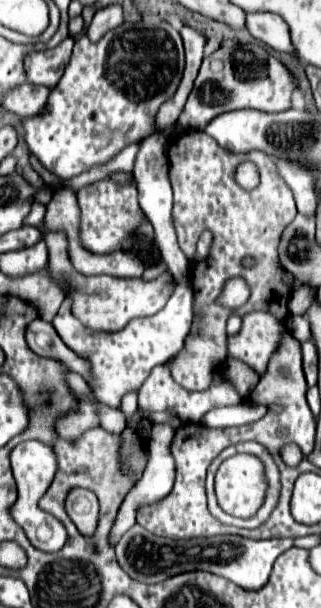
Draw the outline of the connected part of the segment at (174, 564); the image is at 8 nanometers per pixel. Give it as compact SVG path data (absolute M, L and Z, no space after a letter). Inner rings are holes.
M134 524L118 542L116 558L122 570L128 572L138 582L156 584L168 576L176 576L190 570L206 570L232 580L246 590L258 590L266 584L274 560L292 546L292 538L274 540L250 540L242 536L212 536L198 540L168 540L146 532L142 526Z

